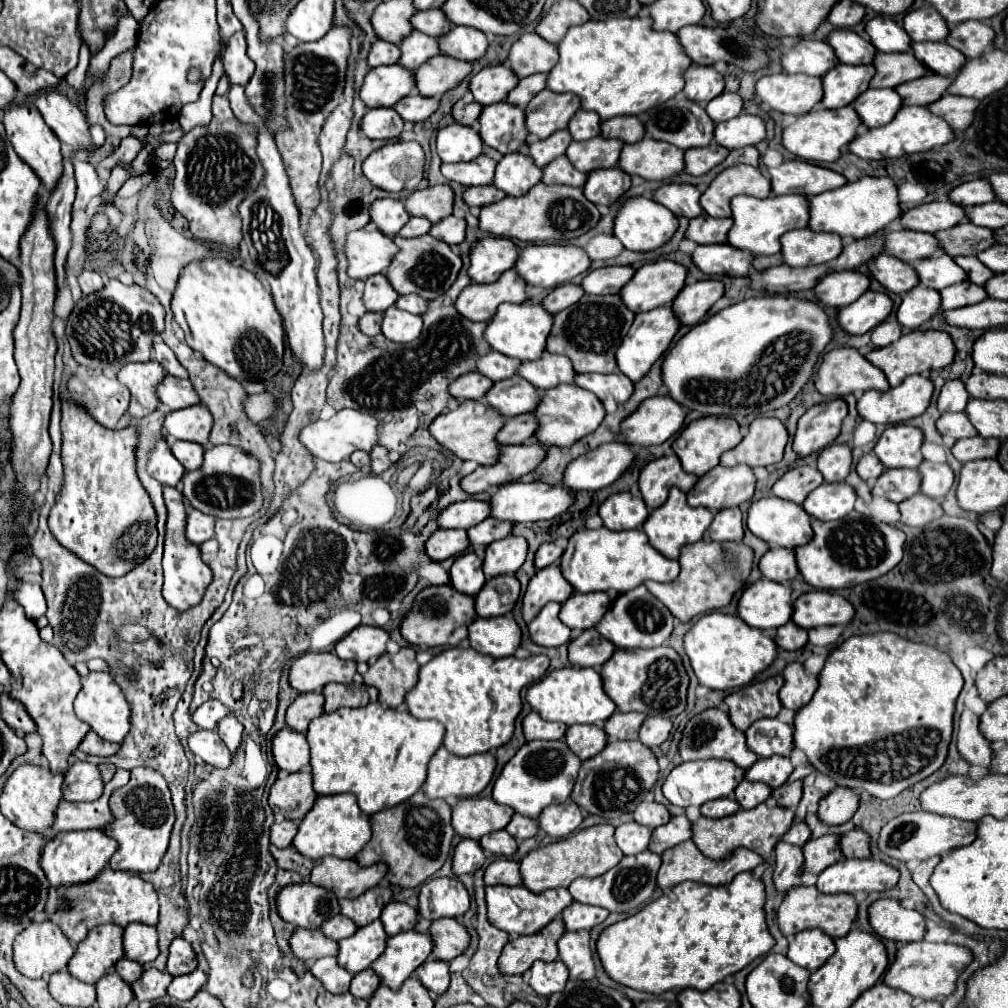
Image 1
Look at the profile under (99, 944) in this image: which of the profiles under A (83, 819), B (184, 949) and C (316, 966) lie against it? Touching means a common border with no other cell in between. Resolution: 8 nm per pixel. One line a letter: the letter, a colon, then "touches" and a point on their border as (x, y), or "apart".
A: apart
B: apart
C: apart

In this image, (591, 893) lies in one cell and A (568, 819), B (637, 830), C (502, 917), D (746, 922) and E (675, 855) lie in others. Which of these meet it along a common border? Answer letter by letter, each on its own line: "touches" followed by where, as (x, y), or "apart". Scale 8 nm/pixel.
A: apart
B: touches (635, 854)
C: touches (571, 893)
D: touches (640, 908)
E: touches (658, 870)

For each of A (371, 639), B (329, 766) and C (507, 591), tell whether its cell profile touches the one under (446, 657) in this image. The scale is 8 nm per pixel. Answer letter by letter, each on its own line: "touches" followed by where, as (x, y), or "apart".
A: apart
B: touches (428, 719)
C: apart

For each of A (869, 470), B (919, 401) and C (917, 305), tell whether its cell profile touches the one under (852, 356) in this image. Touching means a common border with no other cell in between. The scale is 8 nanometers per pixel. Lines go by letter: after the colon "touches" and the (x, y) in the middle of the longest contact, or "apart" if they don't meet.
A: apart
B: touches (875, 390)
C: apart

